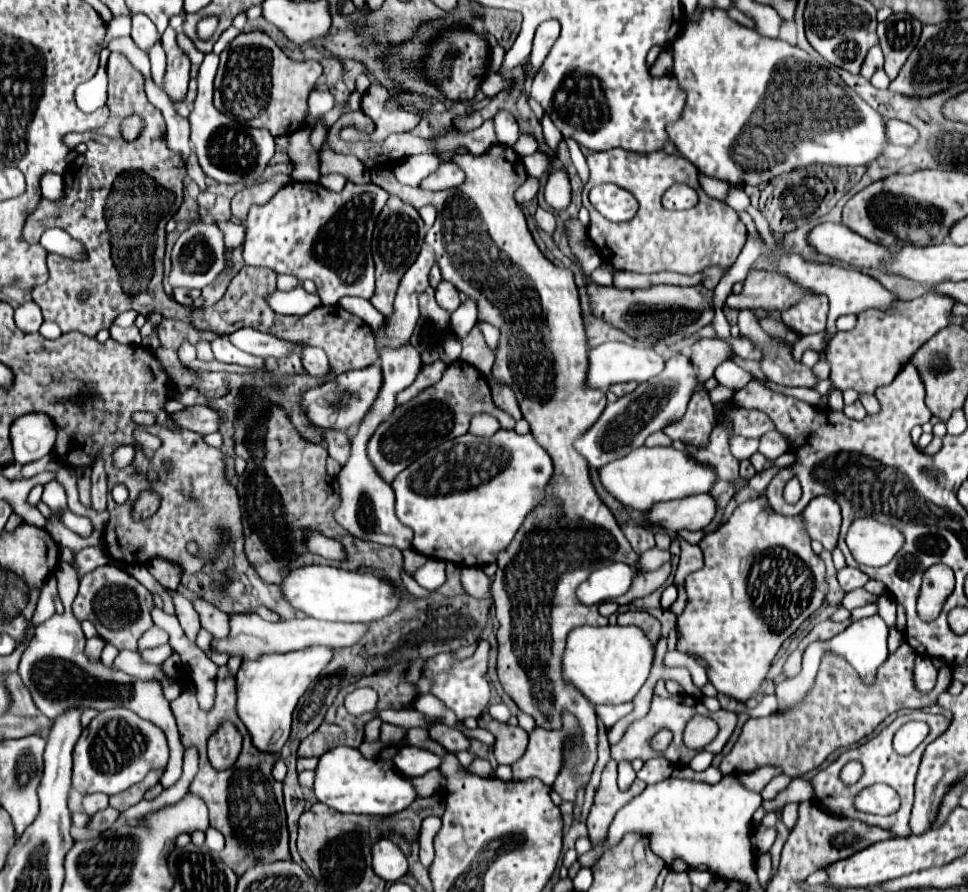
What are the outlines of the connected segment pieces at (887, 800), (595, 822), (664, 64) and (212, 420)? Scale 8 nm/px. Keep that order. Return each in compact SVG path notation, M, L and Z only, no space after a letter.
M883 783L863 789L855 799L855 811L887 816L894 814L900 807L900 798L896 791Z
M609 759L609 763L601 773L601 783L595 791L595 801L587 817L587 829L589 829L589 839L593 847L599 847L605 843L605 835L619 807L629 803L643 789L645 789L645 783L635 783L627 791L621 791L617 787L617 761Z
M670 48L663 49L654 65L649 69L653 77L662 77L672 71L673 53Z
M201 405L187 407L185 411L173 413L171 417L173 417L173 421L175 421L179 427L197 431L197 433L201 433L201 435L219 431L219 421L221 421L221 417L219 417L217 411L213 411L211 407L201 407Z

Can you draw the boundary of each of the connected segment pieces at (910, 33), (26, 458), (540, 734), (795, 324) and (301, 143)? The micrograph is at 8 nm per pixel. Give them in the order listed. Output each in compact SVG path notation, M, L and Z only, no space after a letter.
M893 13L887 21L879 23L877 35L881 39L881 49L885 55L885 73L889 75L889 79L895 79L903 63L919 43L921 29L923 23L913 19L909 13Z
M29 413L13 421L11 443L15 463L31 463L45 457L55 443L55 425L43 413Z
M565 727L561 731L535 729L529 735L527 753L511 765L513 779L541 779L545 785L553 785L559 769L561 769L561 745L567 737Z
M805 295L795 305L783 309L781 317L793 331L801 335L811 335L825 329L827 311L829 311L829 301L825 297Z
M309 127L297 129L293 135L289 135L289 159L293 163L291 179L293 181L305 181L305 183L317 183L319 181L319 151L313 149L309 141Z

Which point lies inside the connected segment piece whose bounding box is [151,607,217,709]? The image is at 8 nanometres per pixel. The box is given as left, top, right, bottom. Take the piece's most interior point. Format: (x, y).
(202, 670)

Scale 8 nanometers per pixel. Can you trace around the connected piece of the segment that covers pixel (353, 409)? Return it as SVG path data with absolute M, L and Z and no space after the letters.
M371 365L359 371L343 373L335 379L329 379L325 383L319 383L311 389L307 389L301 397L301 409L309 417L309 421L323 429L335 429L335 431L347 431L351 425L361 423L369 407L373 405L377 393L381 387L381 367Z

